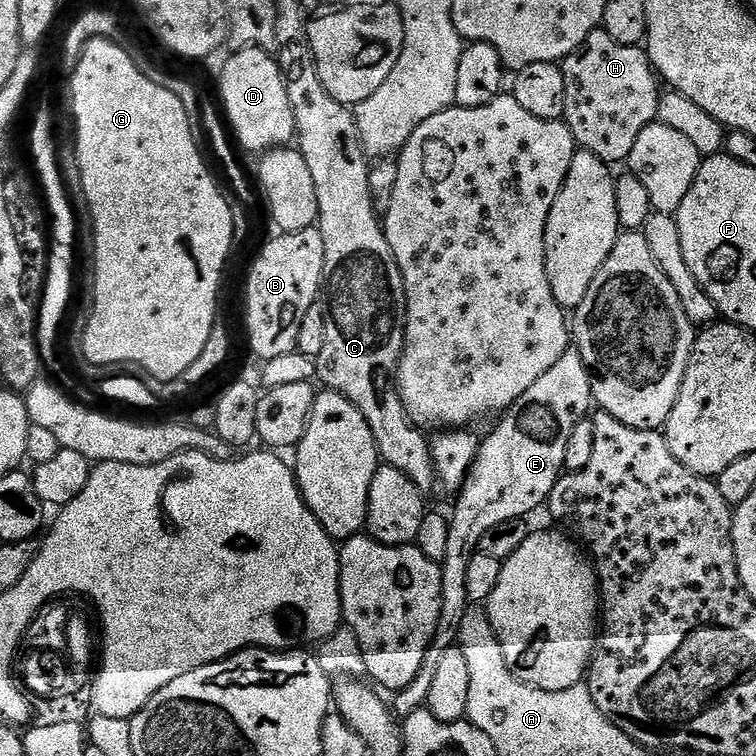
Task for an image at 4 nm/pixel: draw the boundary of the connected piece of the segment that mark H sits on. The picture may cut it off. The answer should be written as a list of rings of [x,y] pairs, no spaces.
[[[597,30],[562,61],[564,77],[566,78],[566,106],[564,107],[564,123],[569,137],[577,140],[579,147],[585,152],[602,158],[609,166],[623,165],[634,150],[634,142],[638,142],[638,134],[647,124],[657,119],[656,111],[660,105],[662,84],[658,73],[652,67],[648,53],[643,47],[635,44],[614,42],[610,34]]]

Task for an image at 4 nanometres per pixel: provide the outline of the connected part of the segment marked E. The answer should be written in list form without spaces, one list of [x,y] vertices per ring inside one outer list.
[[[569,350],[499,417],[500,425],[488,437],[485,435],[481,439],[476,461],[455,497],[456,509],[450,512],[446,558],[439,561],[442,610],[438,614],[438,626],[434,630],[432,644],[426,650],[426,658],[422,658],[422,670],[414,674],[414,682],[410,682],[410,686],[395,693],[394,712],[397,717],[403,718],[427,705],[430,686],[442,654],[446,654],[448,648],[457,647],[462,618],[470,607],[466,594],[467,568],[483,536],[499,523],[528,518],[535,508],[543,509],[547,505],[549,494],[566,472],[566,442],[570,442],[576,423],[585,419],[593,408],[592,374],[586,362],[582,362],[582,354]]]

